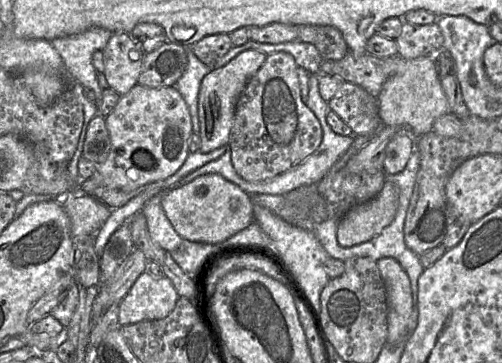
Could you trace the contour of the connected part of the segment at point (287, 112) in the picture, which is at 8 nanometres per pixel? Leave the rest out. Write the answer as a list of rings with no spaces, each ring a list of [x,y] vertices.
[[[286,52],[267,55],[259,70],[248,80],[235,110],[229,137],[234,169],[248,182],[260,182],[305,161],[322,142],[322,128],[301,98],[294,57]]]

